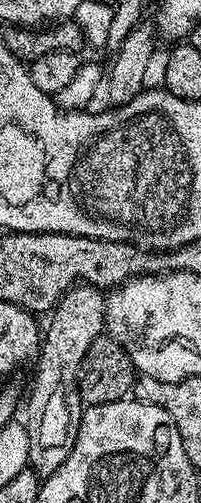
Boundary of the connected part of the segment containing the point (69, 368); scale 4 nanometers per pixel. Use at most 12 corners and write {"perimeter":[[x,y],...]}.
{"perimeter":[[78,283],[49,314],[30,398],[29,468],[72,455],[80,363],[106,327],[103,290]]}

